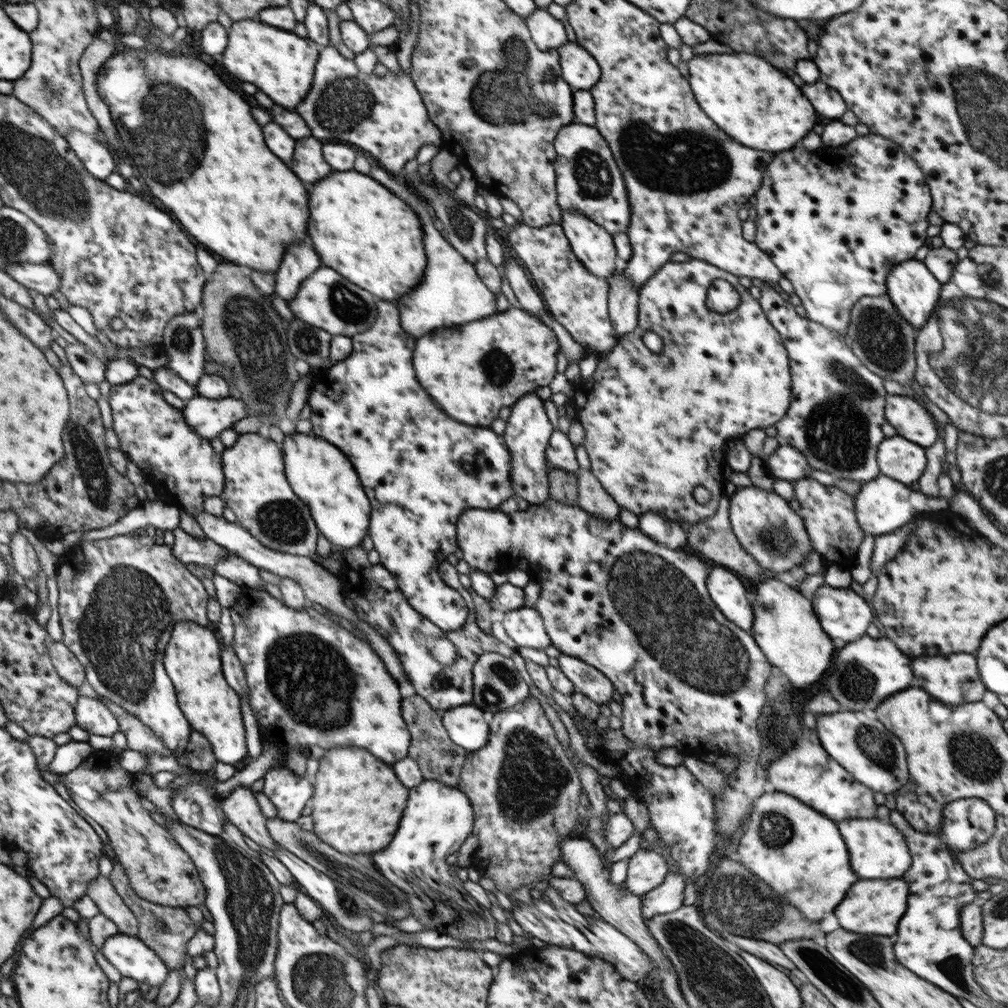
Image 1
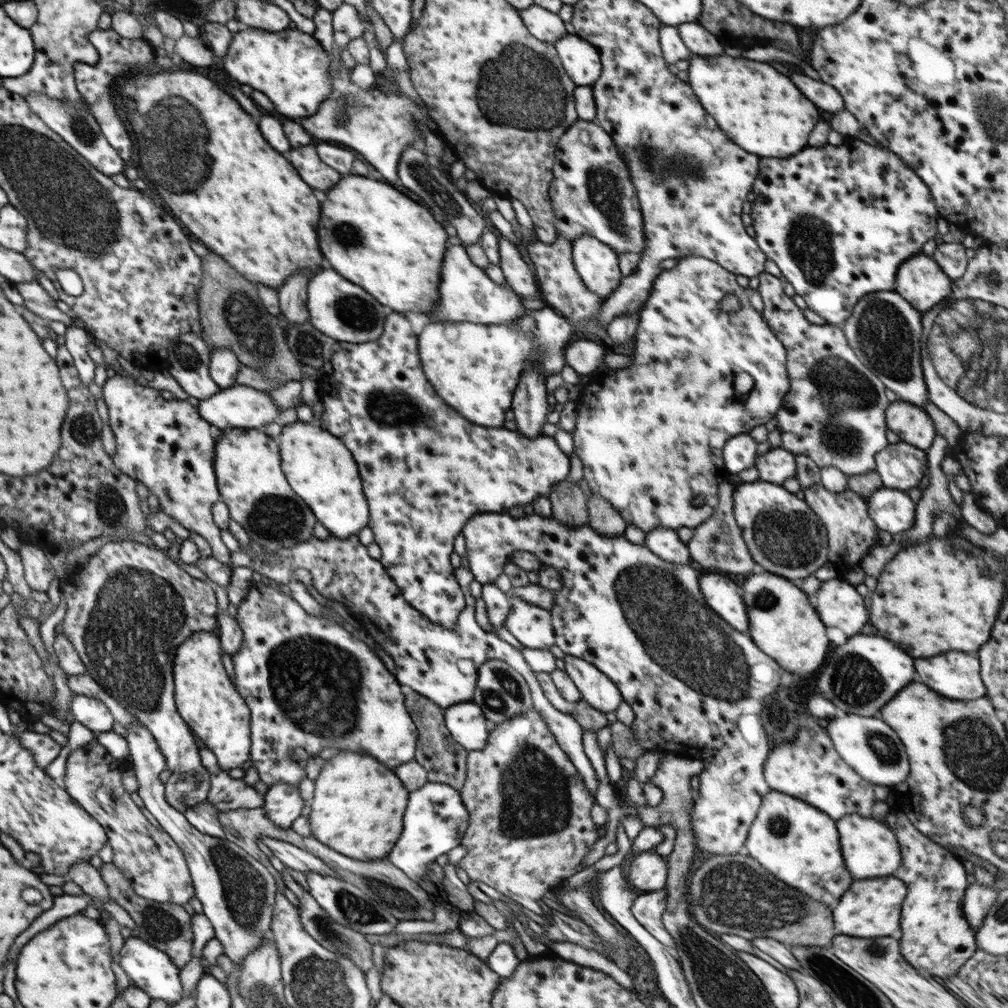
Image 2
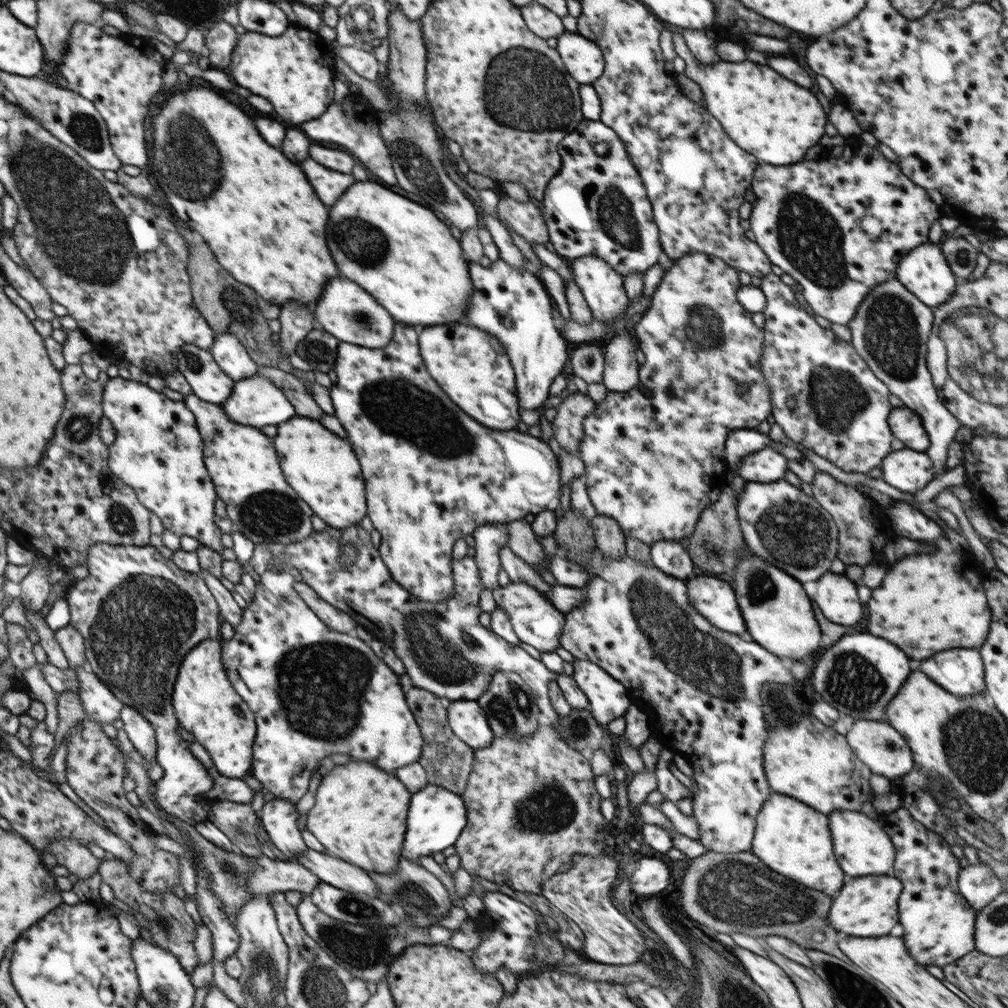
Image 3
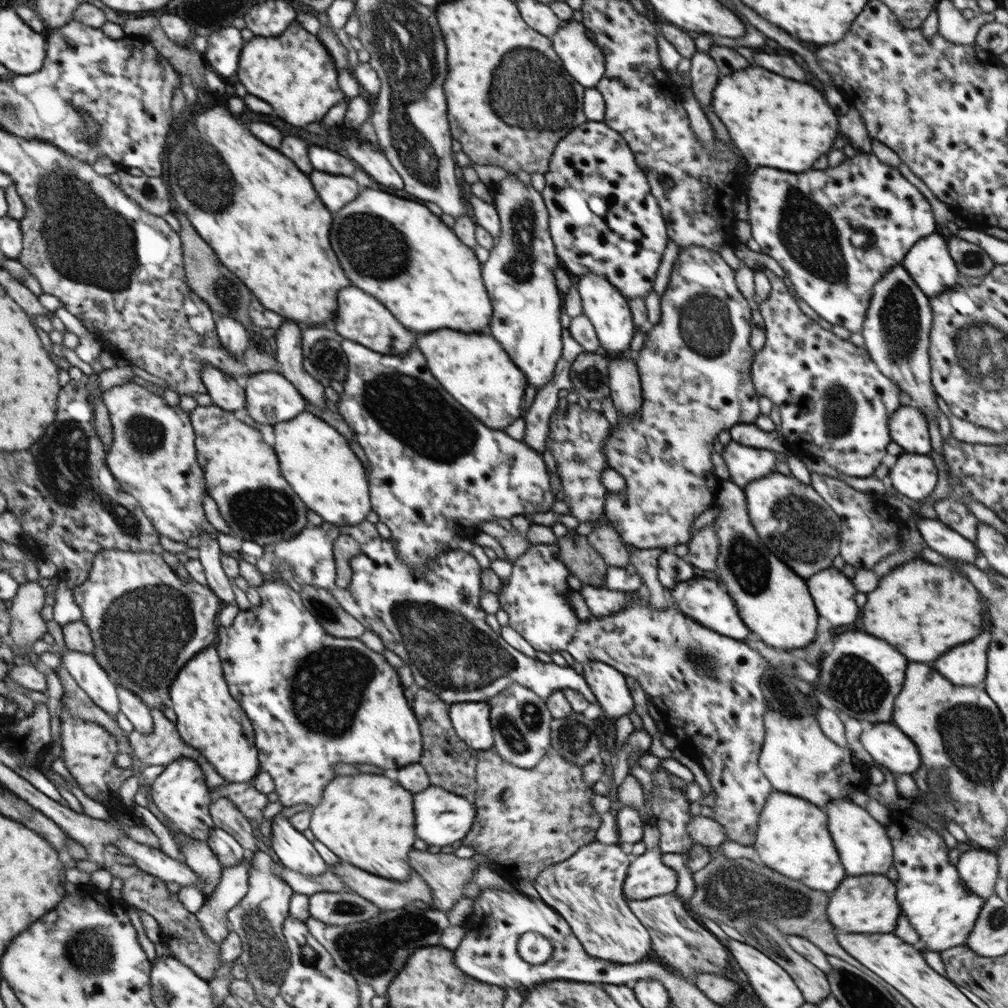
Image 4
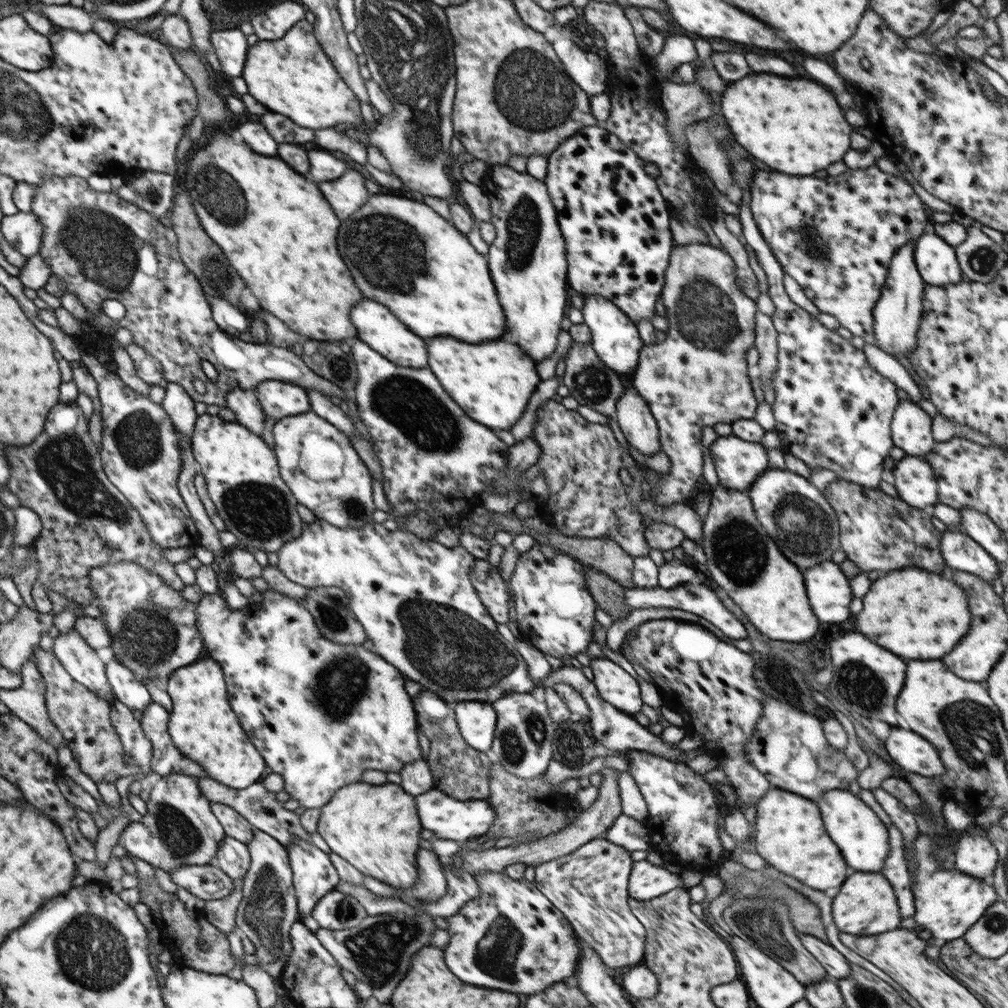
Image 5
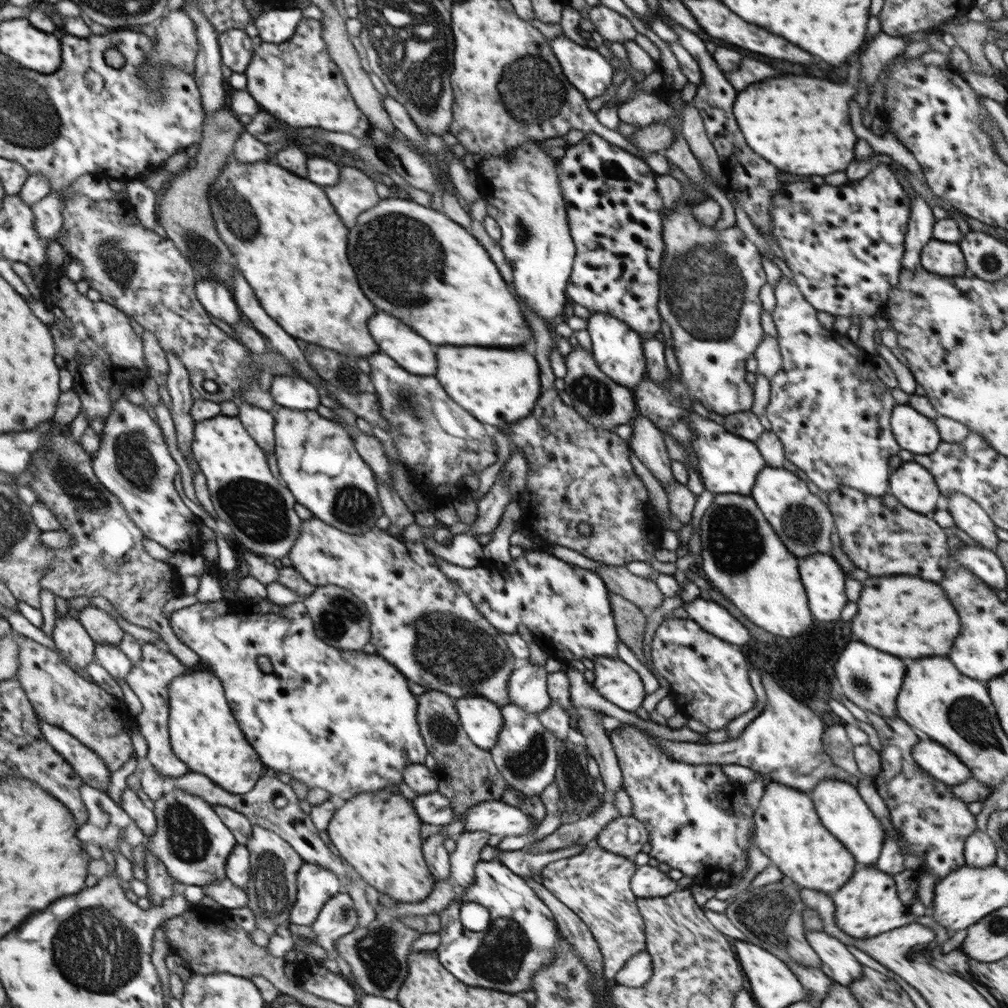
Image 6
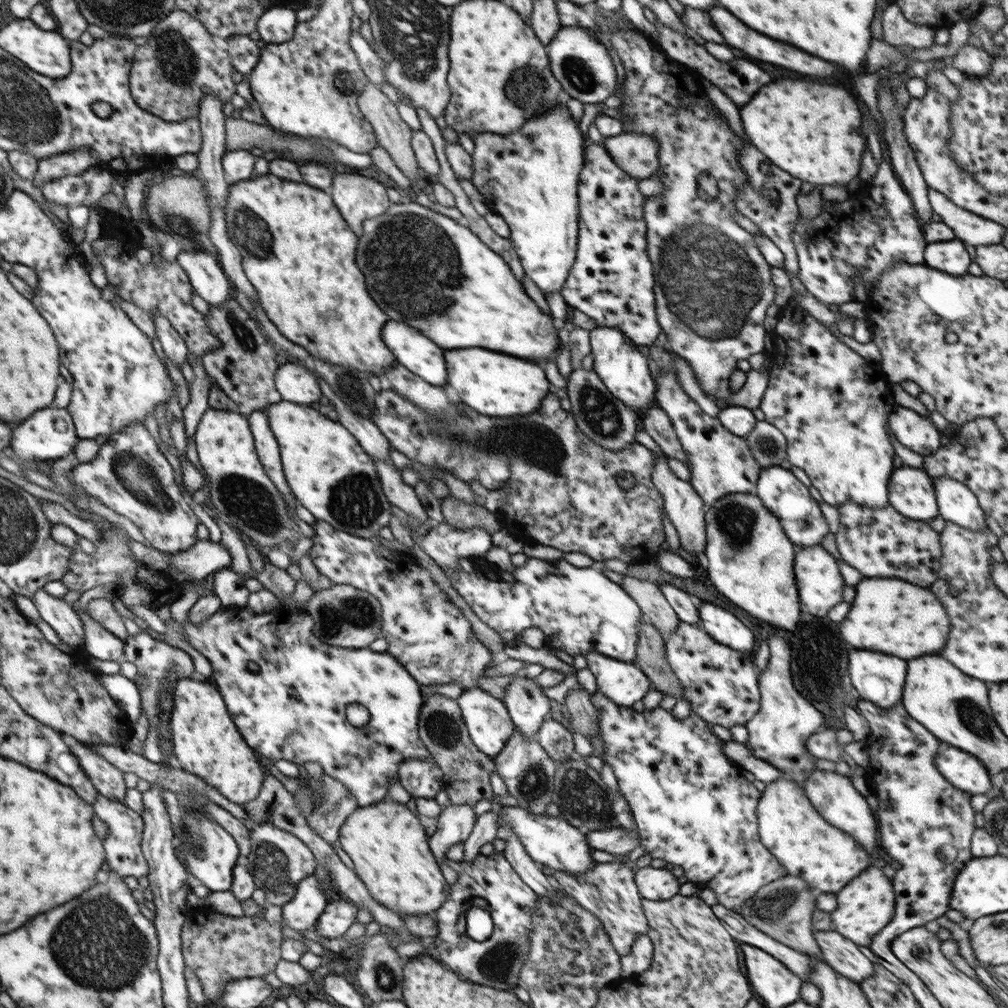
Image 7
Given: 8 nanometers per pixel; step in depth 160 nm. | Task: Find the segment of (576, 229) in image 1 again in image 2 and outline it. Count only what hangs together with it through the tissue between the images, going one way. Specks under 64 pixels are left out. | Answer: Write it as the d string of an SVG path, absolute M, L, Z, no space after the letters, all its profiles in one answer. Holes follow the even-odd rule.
M583 234L572 242L572 259L576 267L576 272L580 275L582 282L594 294L598 294L600 299L608 299L612 292L618 289L621 283L623 274L619 269L619 255L616 254L612 248L607 244L600 242L593 236Z

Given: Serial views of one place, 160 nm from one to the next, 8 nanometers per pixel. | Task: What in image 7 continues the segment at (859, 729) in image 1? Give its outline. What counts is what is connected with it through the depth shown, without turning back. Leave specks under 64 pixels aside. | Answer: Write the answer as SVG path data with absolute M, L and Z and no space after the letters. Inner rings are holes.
M943 745L936 755L935 763L941 776L955 788L969 792L971 796L992 794L992 773L969 752Z

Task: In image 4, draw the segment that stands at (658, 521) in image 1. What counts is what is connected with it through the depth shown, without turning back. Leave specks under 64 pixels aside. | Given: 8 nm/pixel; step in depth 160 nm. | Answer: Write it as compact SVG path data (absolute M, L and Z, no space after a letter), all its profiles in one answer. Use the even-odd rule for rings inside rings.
M673 549L665 550L657 562L657 577L662 586L674 588L678 583L694 579L693 566L686 558L682 558Z

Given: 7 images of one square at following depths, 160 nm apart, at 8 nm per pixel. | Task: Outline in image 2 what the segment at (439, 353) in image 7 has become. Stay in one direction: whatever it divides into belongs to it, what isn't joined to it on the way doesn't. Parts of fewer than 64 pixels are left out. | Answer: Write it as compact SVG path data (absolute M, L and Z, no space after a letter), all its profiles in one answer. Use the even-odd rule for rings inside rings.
M320 270L318 274L314 274L312 280L310 280L310 284L308 284L307 293L306 308L308 314L310 314L309 323L325 336L333 338L340 343L360 344L378 340L382 332L384 332L384 324L386 317L388 317L388 312L393 312L390 308L378 303L371 294L364 291L364 288L360 288L357 284L352 284L352 282L344 280L334 270Z

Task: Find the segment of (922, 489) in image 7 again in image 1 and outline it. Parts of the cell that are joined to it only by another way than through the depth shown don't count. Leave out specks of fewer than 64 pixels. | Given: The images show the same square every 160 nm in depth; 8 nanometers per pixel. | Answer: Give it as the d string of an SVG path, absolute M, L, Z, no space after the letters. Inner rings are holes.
M902 436L885 438L877 450L880 475L889 476L905 485L918 481L927 465L924 449Z

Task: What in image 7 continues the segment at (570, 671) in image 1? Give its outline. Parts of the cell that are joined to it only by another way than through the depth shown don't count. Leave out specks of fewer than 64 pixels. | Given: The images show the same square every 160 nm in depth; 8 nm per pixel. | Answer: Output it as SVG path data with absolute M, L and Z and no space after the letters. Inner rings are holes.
M587 652L585 659L596 678L597 690L618 706L632 707L650 690L649 678L634 662L619 661L597 652Z

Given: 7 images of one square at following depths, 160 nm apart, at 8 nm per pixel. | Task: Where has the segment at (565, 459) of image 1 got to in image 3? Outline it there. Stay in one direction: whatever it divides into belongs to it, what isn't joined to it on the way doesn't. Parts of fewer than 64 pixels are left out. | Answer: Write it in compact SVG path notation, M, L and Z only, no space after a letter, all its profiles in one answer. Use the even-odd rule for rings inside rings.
M394 324L394 335L384 348L366 348L364 345L350 344L339 341L337 348L336 367L333 373L333 385L329 389L334 406L334 416L340 420L346 430L347 441L357 453L361 471L365 480L366 500L368 516L372 524L382 536L379 553L385 562L394 580L408 589L409 593L417 596L417 599L428 602L440 602L446 600L454 592L454 579L452 577L452 546L458 538L472 535L473 532L485 524L507 524L522 518L532 518L545 510L556 511L560 505L560 465L558 457L550 449L548 444L536 434L535 431L521 433L516 429L504 431L486 428L482 424L466 416L444 392L442 388L430 378L426 372L426 366L420 356L418 348L418 334L414 328L404 328L404 324Z

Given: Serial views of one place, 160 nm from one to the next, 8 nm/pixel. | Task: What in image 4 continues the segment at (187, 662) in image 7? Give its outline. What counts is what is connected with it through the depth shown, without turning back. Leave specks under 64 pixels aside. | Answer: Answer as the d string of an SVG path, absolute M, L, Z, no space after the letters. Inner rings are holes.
M160 709L152 710L153 715L153 731L148 734L142 734L136 729L130 734L128 733L129 743L132 745L135 756L137 756L141 763L145 766L164 766L169 762L174 762L179 758L191 758L195 760L199 765L200 769L204 772L204 777L206 777L206 785L210 792L216 792L216 788L220 786L226 786L228 782L224 781L224 778L220 774L216 773L216 770L212 765L206 760L206 757L199 751L192 748L189 744L186 744L182 737L177 731L174 722L170 721Z

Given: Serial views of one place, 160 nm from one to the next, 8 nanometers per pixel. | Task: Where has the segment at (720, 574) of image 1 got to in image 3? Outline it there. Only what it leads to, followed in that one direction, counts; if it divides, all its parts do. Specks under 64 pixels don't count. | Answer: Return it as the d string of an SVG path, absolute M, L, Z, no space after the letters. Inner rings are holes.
M697 576L686 580L690 604L702 614L712 626L720 630L744 636L747 626L739 604L736 604L734 590L726 581L714 576Z

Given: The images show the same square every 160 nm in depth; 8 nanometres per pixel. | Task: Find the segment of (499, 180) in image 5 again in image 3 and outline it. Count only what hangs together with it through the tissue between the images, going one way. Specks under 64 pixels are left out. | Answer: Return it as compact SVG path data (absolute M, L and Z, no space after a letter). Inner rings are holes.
M508 195L499 198L497 212L503 220L530 244L548 246L549 232L543 214L532 202L518 202ZM500 257L490 267L484 267L473 261L468 261L468 264L474 293L468 301L470 305L466 312L466 320L472 320L474 326L490 332L492 336L498 336L500 344L506 348L506 354L516 370L520 406L526 410L545 406L551 401L550 384L563 371L569 359L568 341L558 334L554 316L552 316L553 301L547 290L543 288L543 282L530 266L517 269Z

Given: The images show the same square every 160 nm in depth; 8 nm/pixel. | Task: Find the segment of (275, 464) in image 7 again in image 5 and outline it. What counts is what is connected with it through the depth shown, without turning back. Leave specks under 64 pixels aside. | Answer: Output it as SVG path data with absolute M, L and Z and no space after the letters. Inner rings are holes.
M233 388L227 394L226 407L234 412L237 423L257 436L263 436L264 421L268 416L265 415L265 410L261 407L258 397L254 395L253 389Z

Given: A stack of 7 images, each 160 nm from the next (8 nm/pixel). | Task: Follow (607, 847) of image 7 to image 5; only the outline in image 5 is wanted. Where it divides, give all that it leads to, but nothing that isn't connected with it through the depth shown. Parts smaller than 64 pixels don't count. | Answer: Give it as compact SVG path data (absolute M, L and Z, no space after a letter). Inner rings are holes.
M626 814L616 818L608 830L607 839L630 854L634 851L647 851L651 846L651 839L645 824Z

